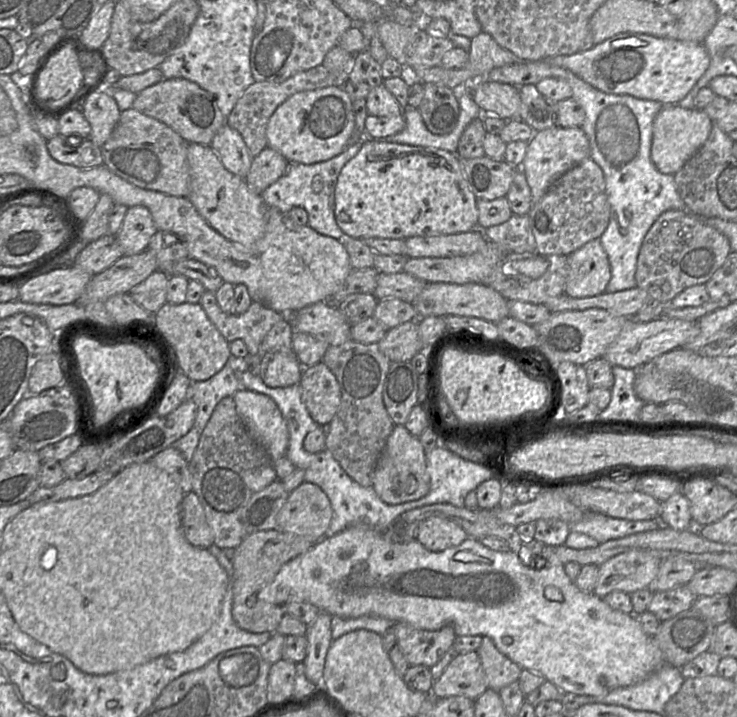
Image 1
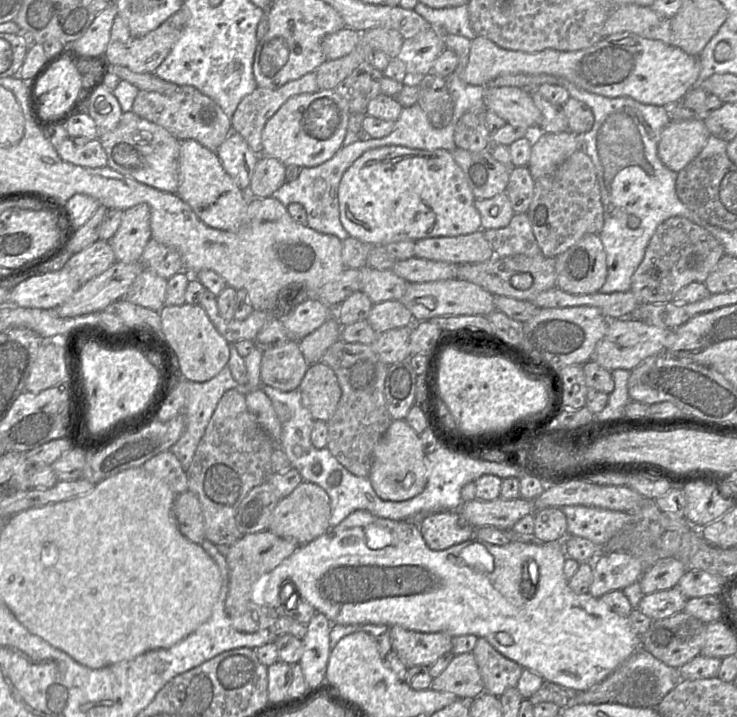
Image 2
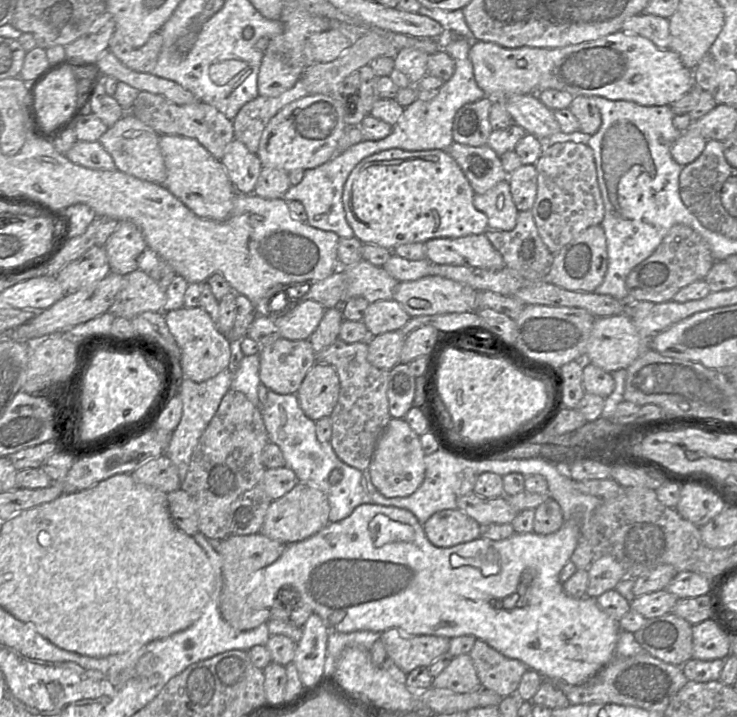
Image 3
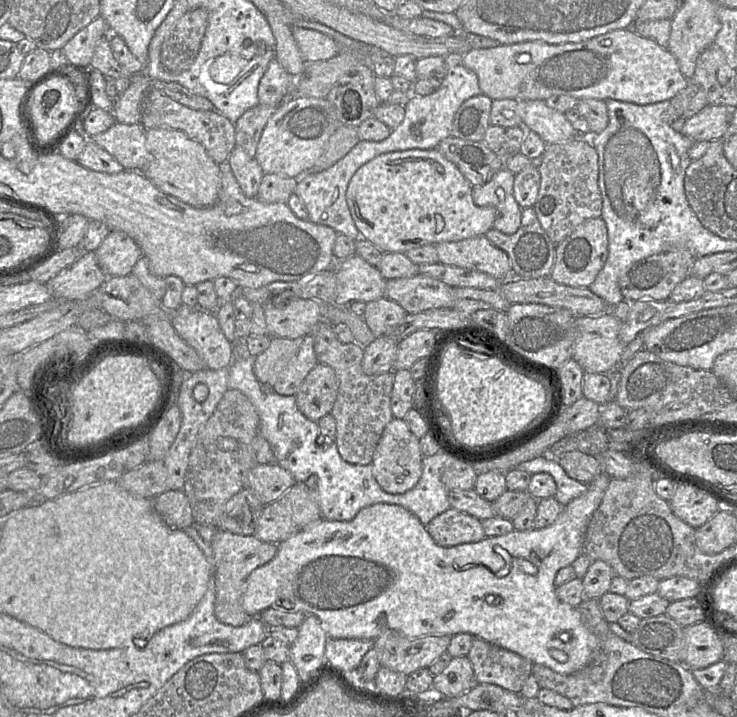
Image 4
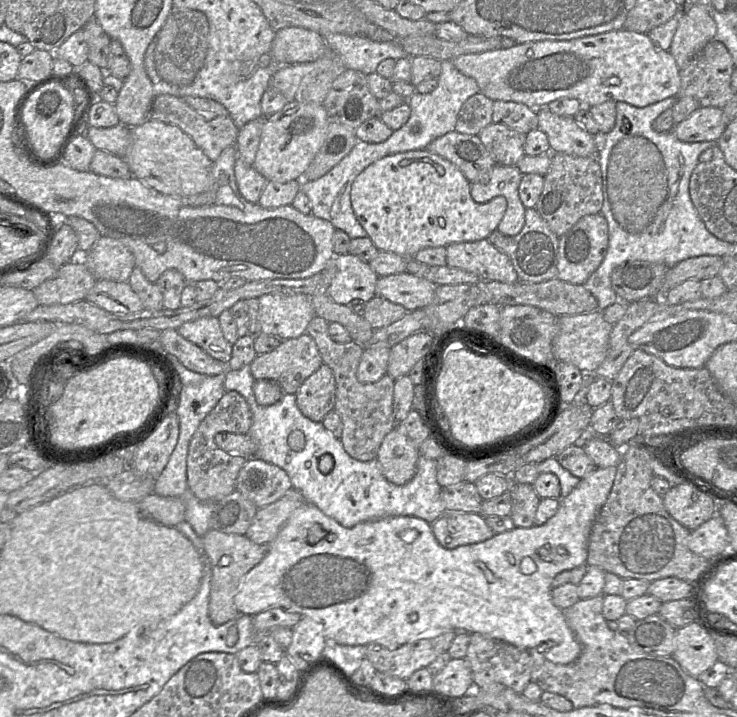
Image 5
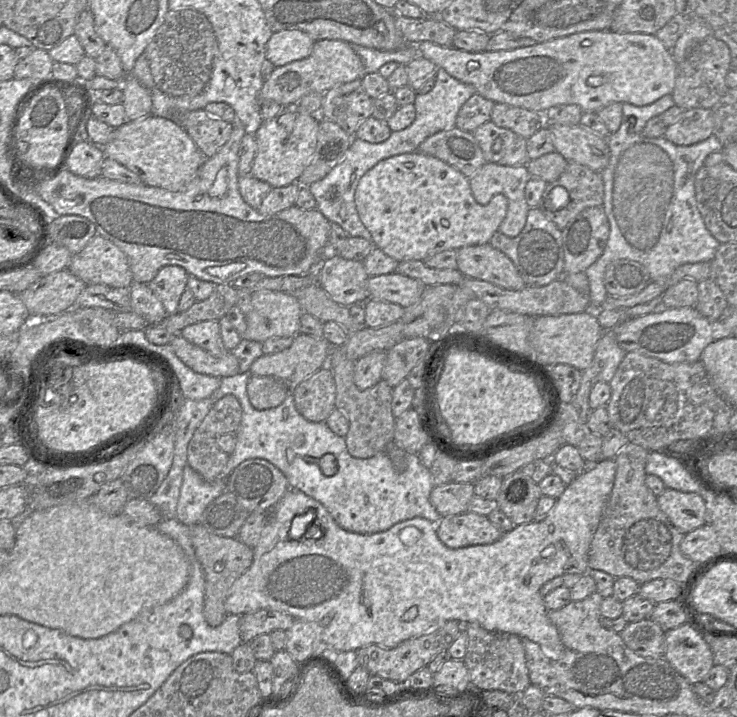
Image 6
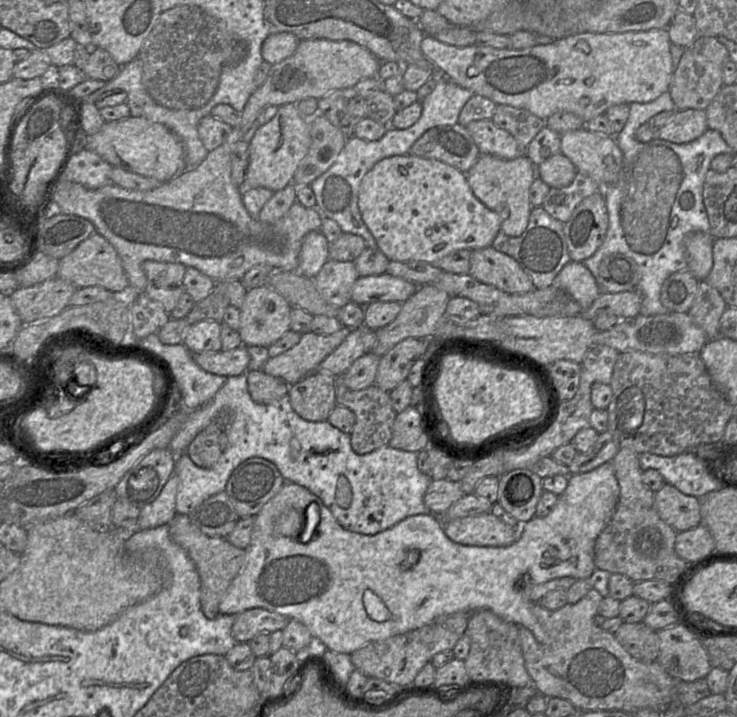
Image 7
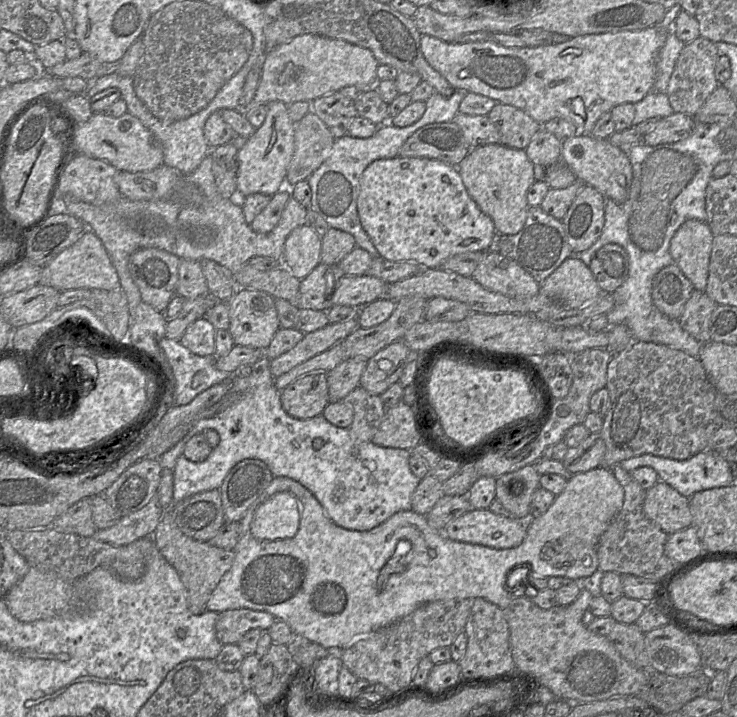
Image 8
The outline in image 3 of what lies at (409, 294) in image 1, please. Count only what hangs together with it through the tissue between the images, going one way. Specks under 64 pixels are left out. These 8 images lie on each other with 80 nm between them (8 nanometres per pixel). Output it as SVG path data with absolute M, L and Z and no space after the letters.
M362 259L352 266L340 268L345 269L347 275L347 287L343 302L353 297L363 297L369 303L393 299L395 288L399 282L390 276L383 267L376 267Z

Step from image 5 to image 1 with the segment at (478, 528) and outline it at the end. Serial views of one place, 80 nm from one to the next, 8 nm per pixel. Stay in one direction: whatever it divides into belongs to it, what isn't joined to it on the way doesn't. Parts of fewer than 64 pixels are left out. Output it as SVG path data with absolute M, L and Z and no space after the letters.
M429 517L416 530L416 540L431 552L458 546L467 538L462 527L443 517Z

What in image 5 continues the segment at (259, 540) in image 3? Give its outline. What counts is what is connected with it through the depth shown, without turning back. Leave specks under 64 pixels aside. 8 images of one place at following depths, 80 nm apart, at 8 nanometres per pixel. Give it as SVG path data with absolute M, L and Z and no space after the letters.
M210 529L202 540L212 568L209 618L213 624L221 625L243 614L238 611L234 597L243 577L265 557L267 545L256 544L246 535L229 534L215 529Z

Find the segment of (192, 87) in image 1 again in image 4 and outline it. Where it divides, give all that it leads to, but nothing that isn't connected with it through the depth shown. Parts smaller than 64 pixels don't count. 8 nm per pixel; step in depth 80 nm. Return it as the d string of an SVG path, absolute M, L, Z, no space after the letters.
M150 88L144 97L140 124L145 129L172 128L184 132L190 139L200 143L217 164L226 161L230 152L236 146L235 126L225 116L215 109L192 109L174 101L155 88Z

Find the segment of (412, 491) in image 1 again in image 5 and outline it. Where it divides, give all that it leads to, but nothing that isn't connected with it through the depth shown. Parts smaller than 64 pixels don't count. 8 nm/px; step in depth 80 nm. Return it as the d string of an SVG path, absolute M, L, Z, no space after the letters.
M397 424L383 439L376 459L384 477L390 483L400 486L415 476L419 456L419 446Z

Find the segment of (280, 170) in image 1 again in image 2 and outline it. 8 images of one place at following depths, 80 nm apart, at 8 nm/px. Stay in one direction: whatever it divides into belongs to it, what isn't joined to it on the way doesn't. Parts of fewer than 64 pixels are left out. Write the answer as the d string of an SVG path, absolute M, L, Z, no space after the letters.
M260 155L250 180L248 195L257 198L272 197L285 183L286 166L279 160Z

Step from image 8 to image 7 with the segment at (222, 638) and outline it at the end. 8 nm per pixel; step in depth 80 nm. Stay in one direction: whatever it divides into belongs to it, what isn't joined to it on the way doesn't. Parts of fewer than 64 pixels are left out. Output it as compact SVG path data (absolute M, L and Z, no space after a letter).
M251 608L233 615L232 635L237 642L248 643L262 631L282 630L289 622L288 617L264 608Z

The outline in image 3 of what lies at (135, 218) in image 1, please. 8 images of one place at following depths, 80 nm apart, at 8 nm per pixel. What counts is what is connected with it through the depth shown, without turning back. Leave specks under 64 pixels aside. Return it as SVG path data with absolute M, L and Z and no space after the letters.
M120 220L104 244L110 271L127 275L137 269L137 258L147 248L139 228L131 221Z

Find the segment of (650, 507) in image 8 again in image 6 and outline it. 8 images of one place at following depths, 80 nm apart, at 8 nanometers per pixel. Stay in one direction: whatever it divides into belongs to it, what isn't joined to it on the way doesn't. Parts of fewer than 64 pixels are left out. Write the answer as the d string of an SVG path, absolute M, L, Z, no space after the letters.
M666 488L657 497L657 501L662 512L683 534L708 523L709 498L703 493L681 492Z

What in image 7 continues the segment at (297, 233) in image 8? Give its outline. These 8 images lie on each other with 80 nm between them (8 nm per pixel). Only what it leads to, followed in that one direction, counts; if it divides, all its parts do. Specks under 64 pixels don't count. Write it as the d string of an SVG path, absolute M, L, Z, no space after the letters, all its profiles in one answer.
M321 231L307 233L302 242L298 271L313 279L329 258L329 242Z

